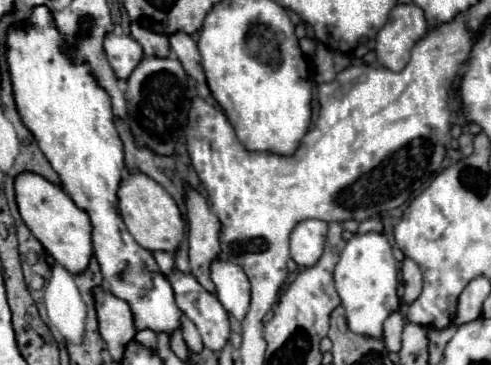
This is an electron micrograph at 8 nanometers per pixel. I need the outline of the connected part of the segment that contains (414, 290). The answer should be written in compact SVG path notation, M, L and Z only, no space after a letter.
M405 258L403 268L401 268L401 276L403 276L403 286L405 286L403 302L411 304L423 290L423 274L411 258Z

